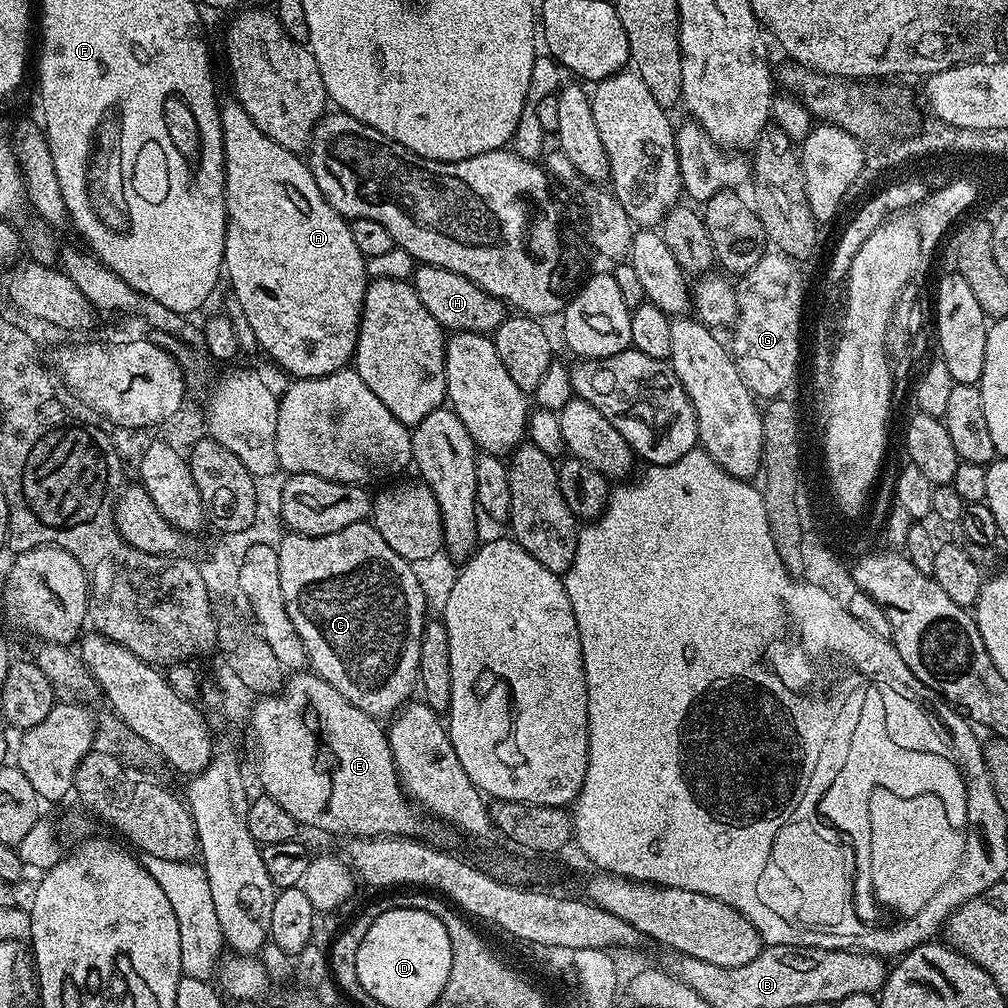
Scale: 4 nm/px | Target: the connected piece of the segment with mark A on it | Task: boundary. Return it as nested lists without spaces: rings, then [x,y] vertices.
[[[235,98],[220,104],[220,121],[224,135],[224,201],[226,202],[226,242],[224,243],[223,271],[232,279],[230,289],[238,294],[238,302],[246,310],[246,322],[254,330],[254,338],[259,351],[265,352],[280,368],[289,372],[289,377],[309,380],[315,376],[325,376],[345,367],[356,355],[356,343],[360,333],[360,312],[364,309],[364,295],[370,283],[366,258],[354,243],[350,235],[350,223],[326,202],[322,190],[318,190],[318,182],[308,169],[307,163],[297,153],[286,150],[274,142],[274,138],[266,138],[258,126],[248,119],[246,110]]]

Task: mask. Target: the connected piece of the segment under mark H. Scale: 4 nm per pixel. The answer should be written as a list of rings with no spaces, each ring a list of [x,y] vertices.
[[[420,264],[410,277],[412,289],[422,298],[422,306],[430,310],[430,318],[438,322],[441,328],[449,333],[483,332],[495,333],[498,326],[506,318],[506,305],[498,297],[482,290],[470,278],[462,278],[462,274],[454,274],[445,268],[433,264]]]

